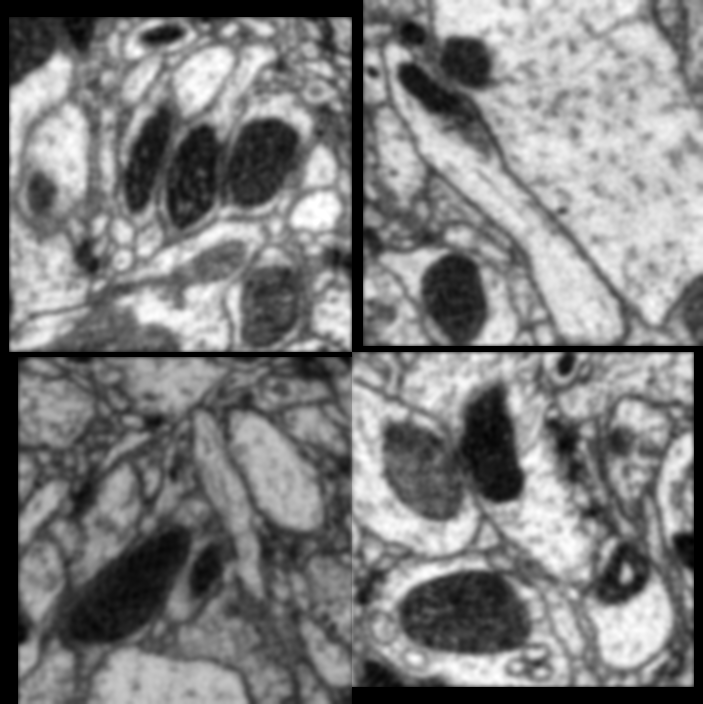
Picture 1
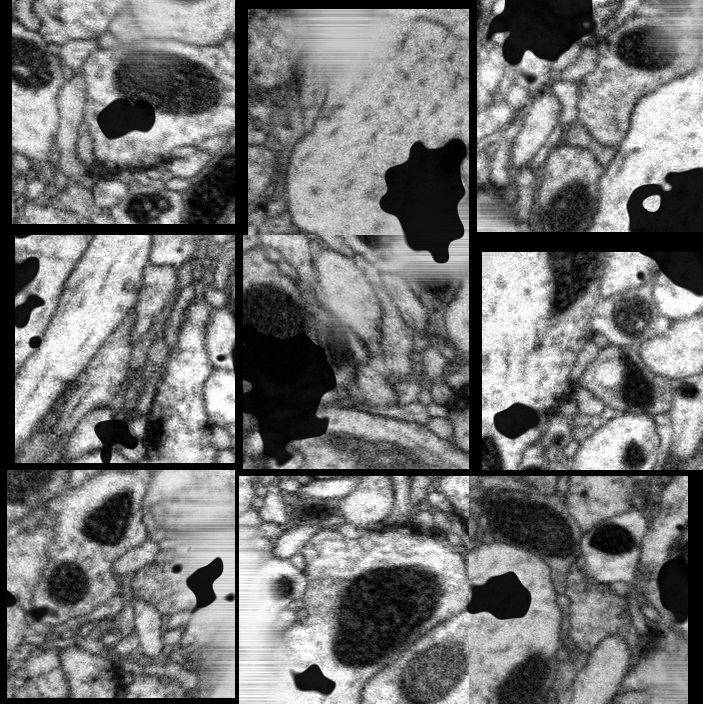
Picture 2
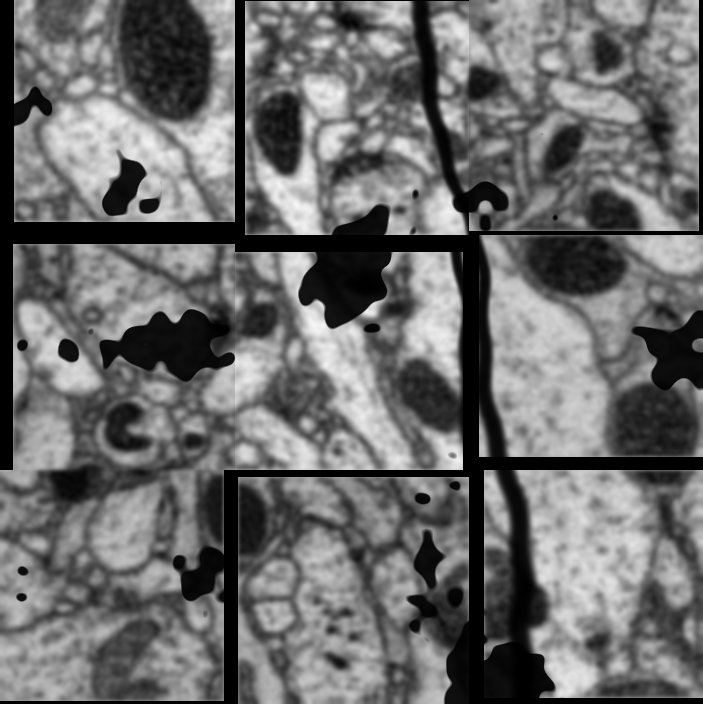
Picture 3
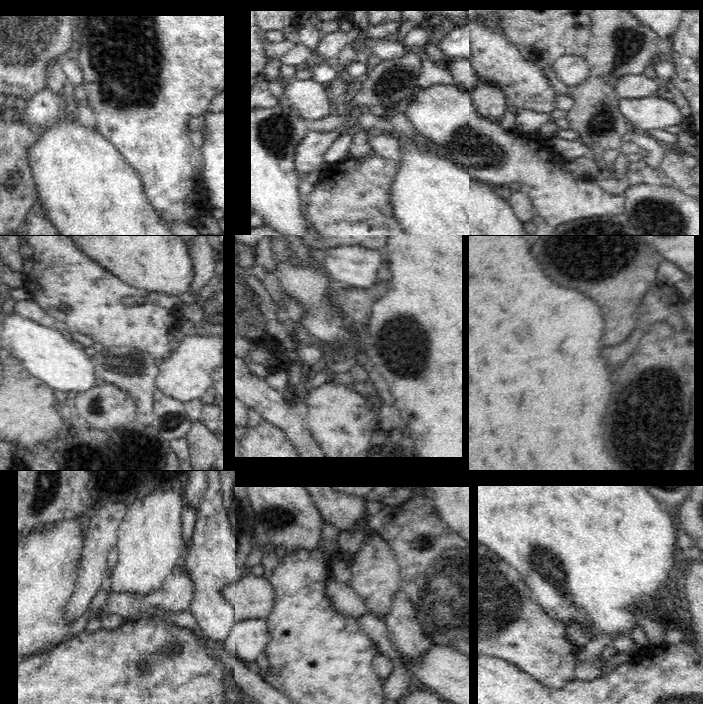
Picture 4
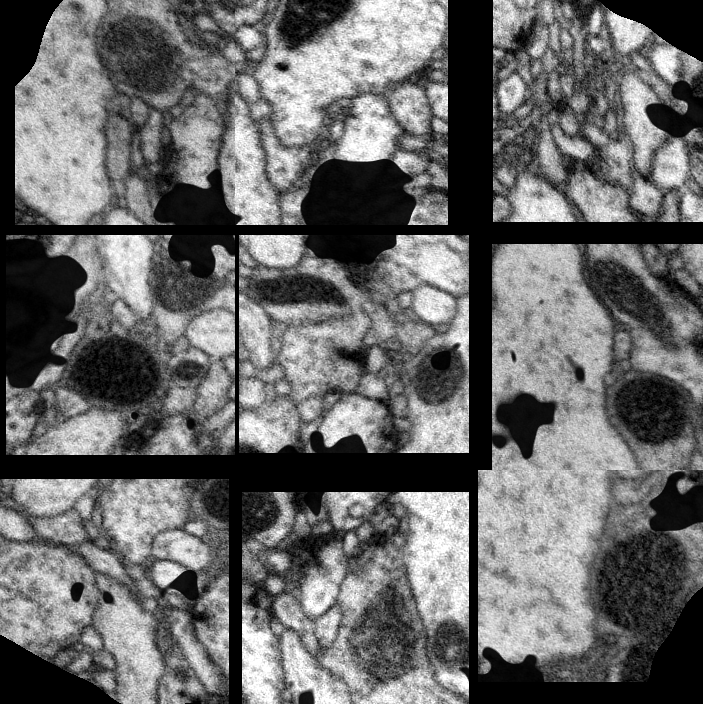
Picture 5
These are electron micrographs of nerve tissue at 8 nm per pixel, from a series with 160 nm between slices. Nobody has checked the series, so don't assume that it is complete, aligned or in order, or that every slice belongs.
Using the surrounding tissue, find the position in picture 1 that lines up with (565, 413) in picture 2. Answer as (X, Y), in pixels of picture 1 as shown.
(333, 437)

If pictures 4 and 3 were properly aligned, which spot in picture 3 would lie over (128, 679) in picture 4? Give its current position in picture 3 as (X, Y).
(95, 669)

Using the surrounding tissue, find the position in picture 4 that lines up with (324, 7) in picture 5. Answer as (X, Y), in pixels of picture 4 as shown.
(122, 31)

